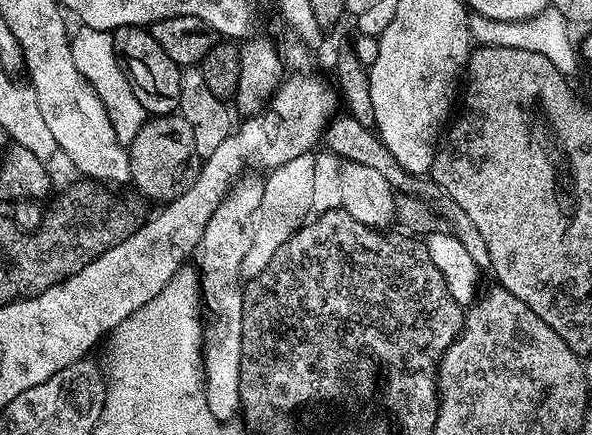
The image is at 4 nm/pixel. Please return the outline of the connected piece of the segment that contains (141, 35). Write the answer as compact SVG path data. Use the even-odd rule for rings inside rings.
M129 25L113 30L115 55L121 61L122 70L126 73L132 91L150 115L170 115L180 103L180 75L182 69L172 59L168 59L164 47L156 43L149 28L140 25Z

